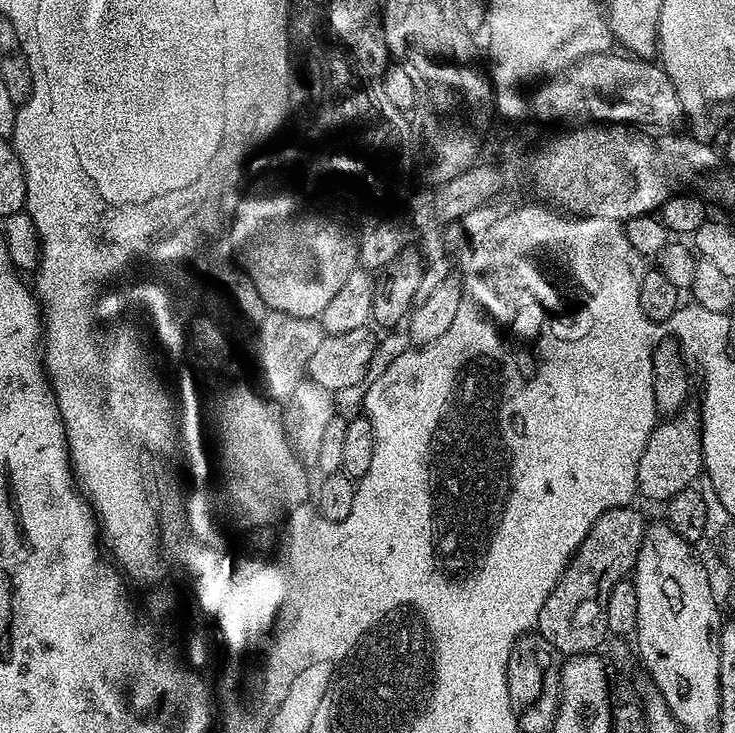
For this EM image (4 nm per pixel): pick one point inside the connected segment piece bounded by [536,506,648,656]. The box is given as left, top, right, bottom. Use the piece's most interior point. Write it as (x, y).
(572, 620)

